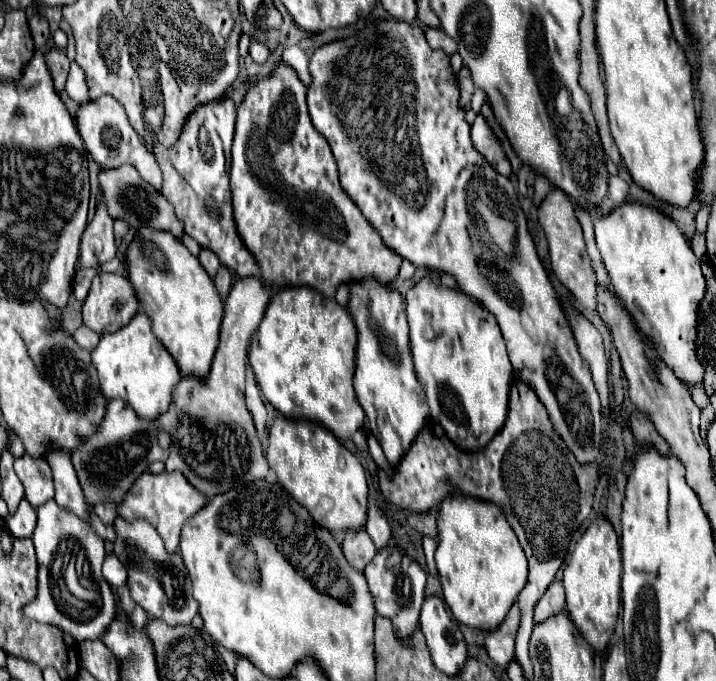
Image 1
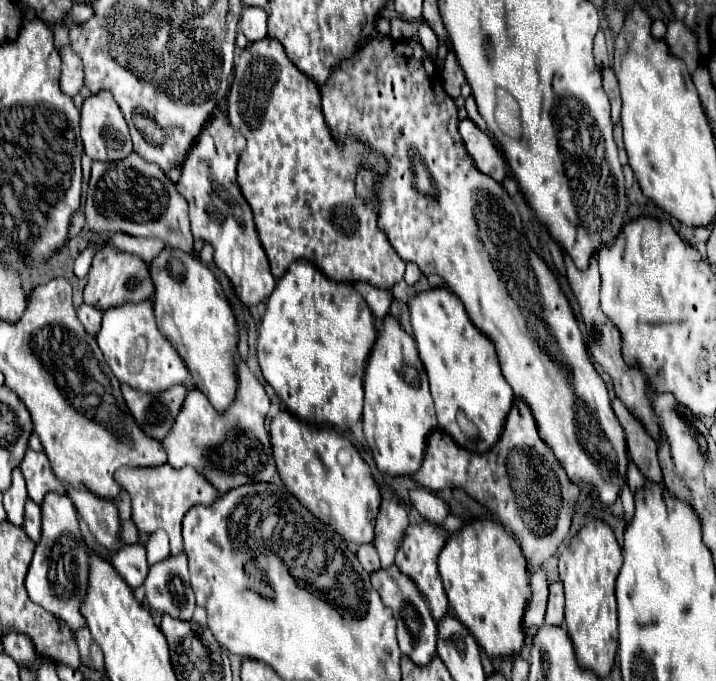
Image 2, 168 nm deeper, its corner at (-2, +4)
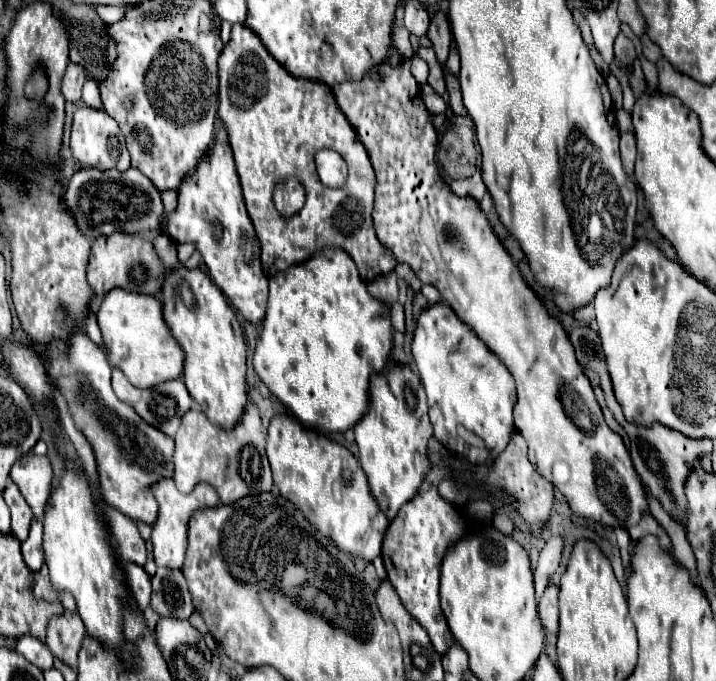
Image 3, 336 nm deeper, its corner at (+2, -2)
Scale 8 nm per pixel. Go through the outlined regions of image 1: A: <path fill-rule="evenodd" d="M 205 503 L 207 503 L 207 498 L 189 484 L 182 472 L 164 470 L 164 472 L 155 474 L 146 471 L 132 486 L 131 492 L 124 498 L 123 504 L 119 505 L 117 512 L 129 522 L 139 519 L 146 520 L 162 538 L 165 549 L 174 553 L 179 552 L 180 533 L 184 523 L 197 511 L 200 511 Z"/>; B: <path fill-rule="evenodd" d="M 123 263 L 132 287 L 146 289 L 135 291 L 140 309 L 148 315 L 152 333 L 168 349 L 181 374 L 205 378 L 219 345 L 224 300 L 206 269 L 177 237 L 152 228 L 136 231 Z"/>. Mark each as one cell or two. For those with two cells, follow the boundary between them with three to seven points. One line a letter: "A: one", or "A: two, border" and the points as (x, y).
A: one
B: one

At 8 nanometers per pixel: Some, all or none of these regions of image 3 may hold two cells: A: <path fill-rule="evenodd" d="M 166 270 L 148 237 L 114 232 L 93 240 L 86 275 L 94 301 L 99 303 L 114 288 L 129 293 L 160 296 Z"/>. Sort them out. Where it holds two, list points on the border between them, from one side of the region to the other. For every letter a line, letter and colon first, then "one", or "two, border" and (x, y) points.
A: one

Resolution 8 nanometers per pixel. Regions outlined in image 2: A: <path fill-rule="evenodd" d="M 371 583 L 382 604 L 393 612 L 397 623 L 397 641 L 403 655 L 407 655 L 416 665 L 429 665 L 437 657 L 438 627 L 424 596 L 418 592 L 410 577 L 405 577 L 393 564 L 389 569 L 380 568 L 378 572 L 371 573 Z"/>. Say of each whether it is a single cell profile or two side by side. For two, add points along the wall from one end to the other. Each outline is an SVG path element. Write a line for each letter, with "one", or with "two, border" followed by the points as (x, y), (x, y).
A: one

